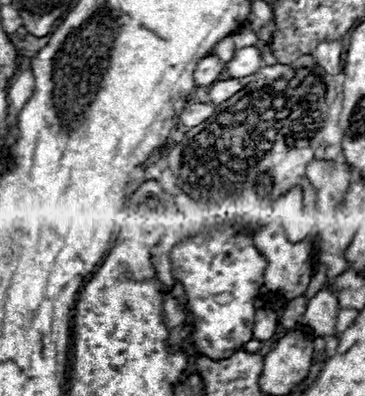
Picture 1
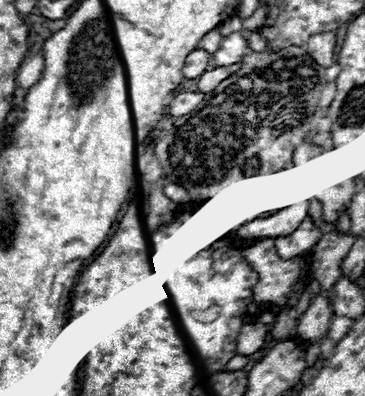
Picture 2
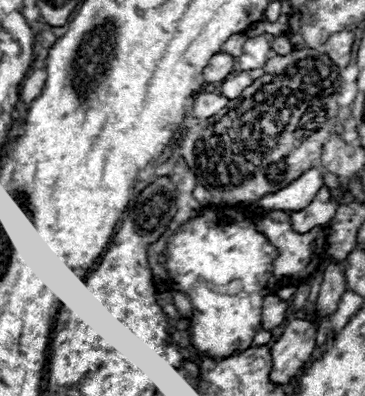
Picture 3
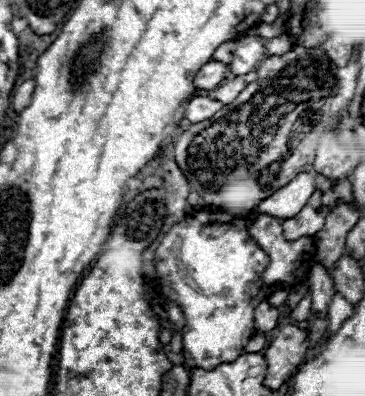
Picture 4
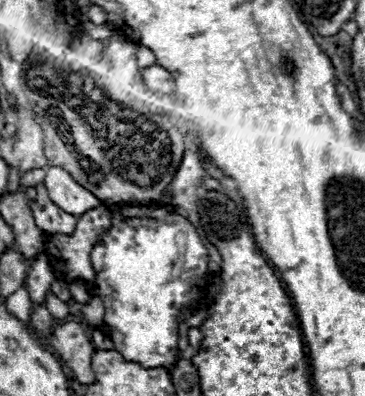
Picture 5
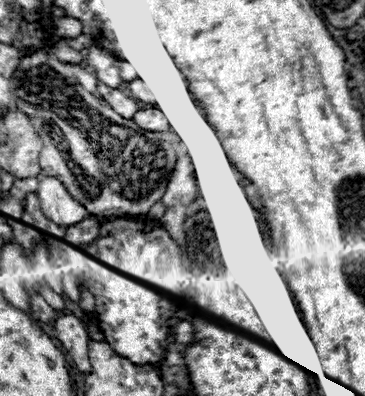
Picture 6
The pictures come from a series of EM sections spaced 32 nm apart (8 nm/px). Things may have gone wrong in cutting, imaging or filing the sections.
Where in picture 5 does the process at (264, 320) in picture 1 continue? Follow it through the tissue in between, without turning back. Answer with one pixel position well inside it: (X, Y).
(93, 312)

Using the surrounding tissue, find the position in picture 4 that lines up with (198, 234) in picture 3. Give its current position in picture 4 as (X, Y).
(191, 240)

